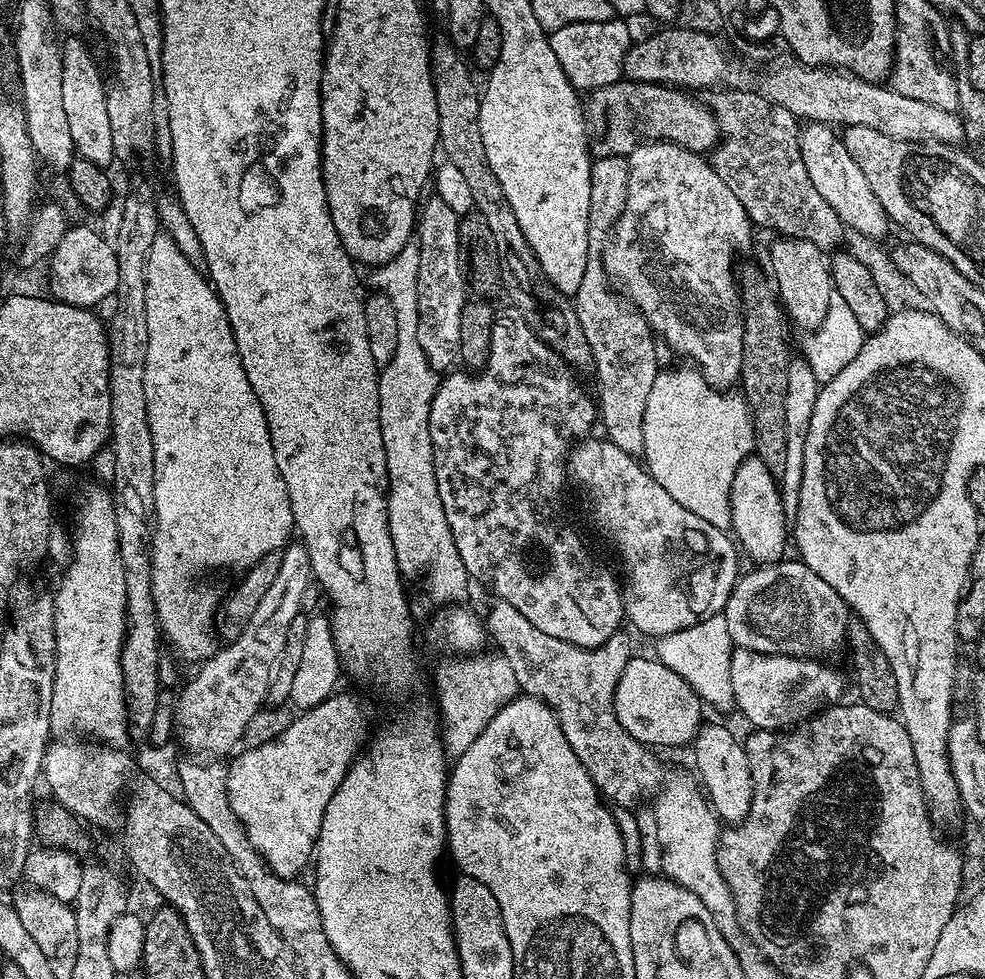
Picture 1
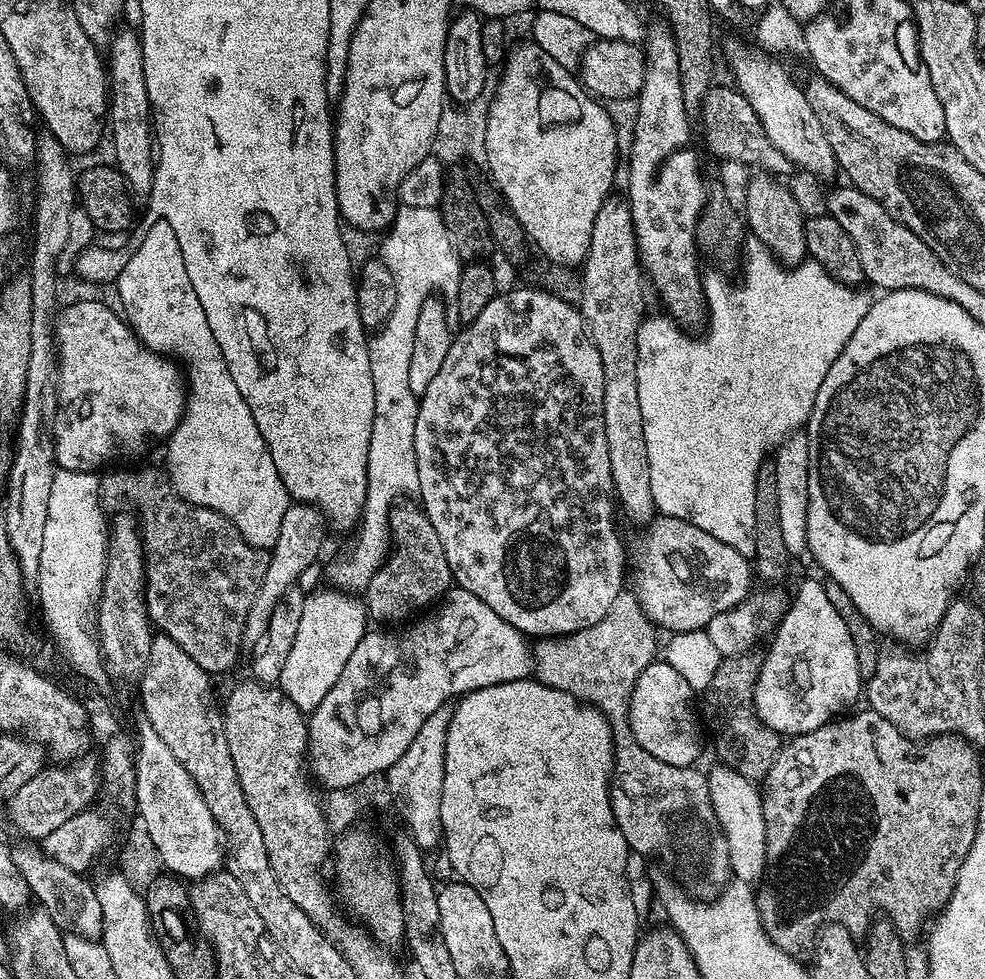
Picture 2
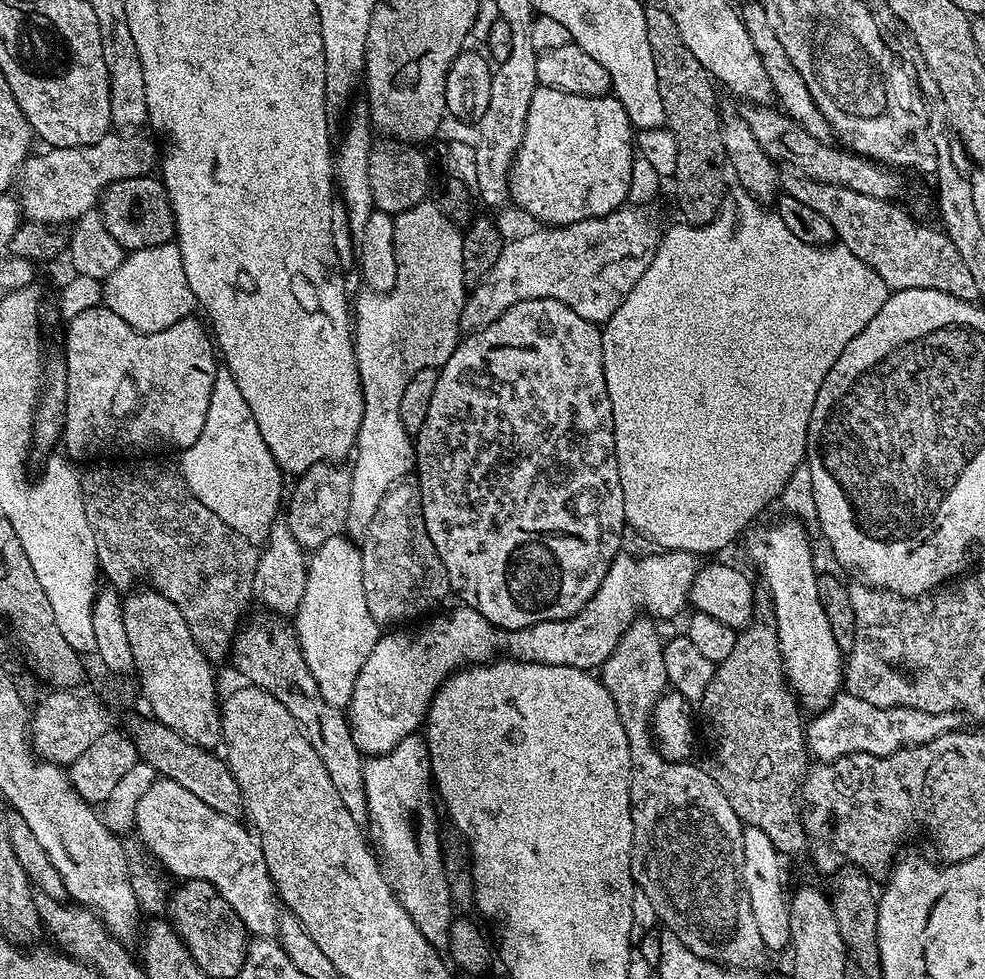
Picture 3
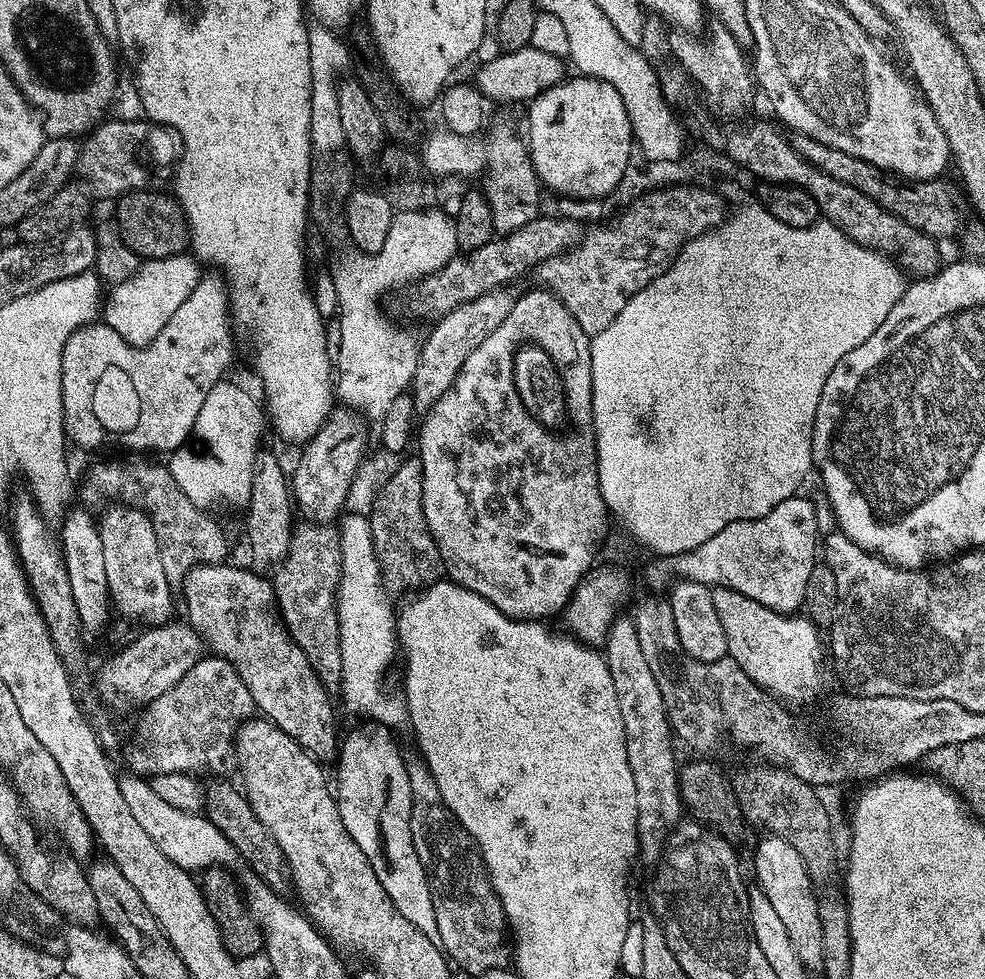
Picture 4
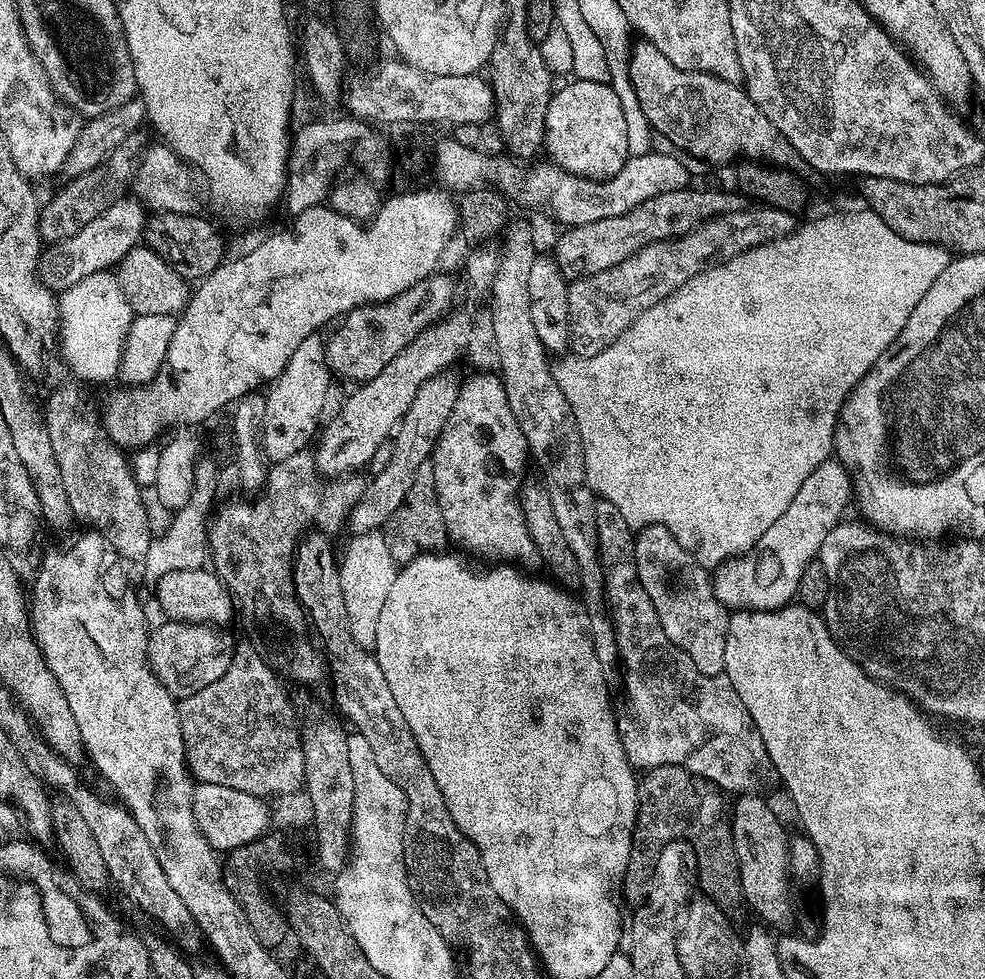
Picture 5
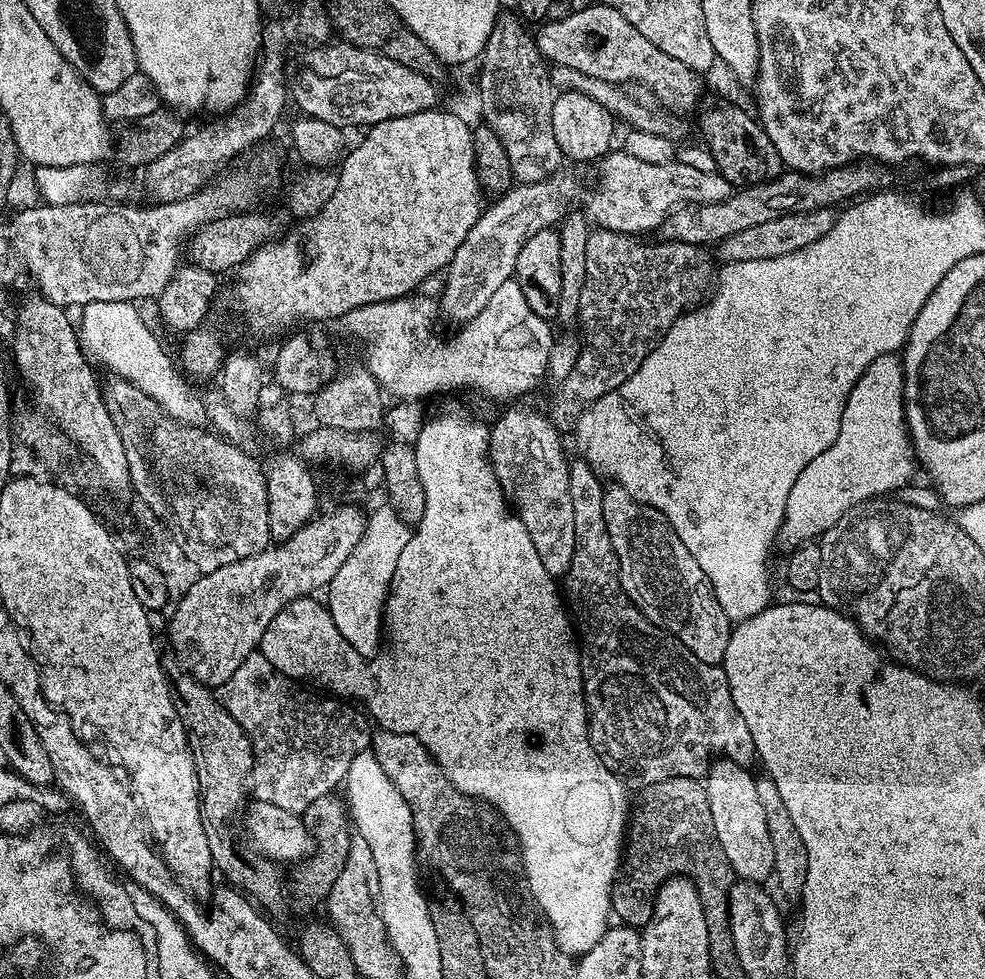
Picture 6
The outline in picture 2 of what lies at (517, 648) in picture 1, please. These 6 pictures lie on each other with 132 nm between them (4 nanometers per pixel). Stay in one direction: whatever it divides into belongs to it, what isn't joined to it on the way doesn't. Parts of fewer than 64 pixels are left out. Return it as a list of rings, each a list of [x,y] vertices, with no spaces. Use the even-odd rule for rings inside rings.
[[[631,590],[620,592],[602,622],[565,636],[559,642],[537,643],[534,648],[534,676],[540,683],[554,690],[562,690],[578,701],[591,704],[607,718],[616,745],[616,762],[610,781],[612,809],[618,830],[622,830],[622,838],[626,838],[629,849],[640,856],[654,854],[661,849],[667,850],[677,868],[675,879],[693,897],[707,902],[719,896],[733,879],[730,846],[726,846],[726,834],[710,802],[708,777],[703,771],[699,772],[699,767],[670,766],[654,758],[654,754],[646,754],[630,730],[628,703],[634,694],[634,686],[642,672],[657,659],[656,628],[652,624],[655,624],[653,617],[642,610],[639,595]]]

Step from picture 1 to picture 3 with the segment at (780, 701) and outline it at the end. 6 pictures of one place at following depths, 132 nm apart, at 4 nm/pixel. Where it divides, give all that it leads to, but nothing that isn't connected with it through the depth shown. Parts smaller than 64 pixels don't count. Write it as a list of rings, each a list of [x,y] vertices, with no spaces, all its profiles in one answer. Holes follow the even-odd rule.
[[[784,519],[765,528],[753,527],[747,533],[748,556],[756,563],[764,579],[763,587],[772,597],[778,638],[786,642],[784,671],[791,691],[797,697],[824,702],[836,696],[842,688],[842,644],[834,638],[830,618],[826,618],[826,610],[822,610],[822,602],[818,598],[818,567],[812,561],[809,529],[798,519]]]

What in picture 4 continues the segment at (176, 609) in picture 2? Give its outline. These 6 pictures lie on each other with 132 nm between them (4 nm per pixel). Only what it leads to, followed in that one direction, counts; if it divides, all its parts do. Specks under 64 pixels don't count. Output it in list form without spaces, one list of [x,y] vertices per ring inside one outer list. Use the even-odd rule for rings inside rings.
[[[140,456],[131,462],[110,460],[90,465],[78,482],[78,500],[92,514],[103,513],[113,502],[140,507],[151,518],[168,583],[183,585],[192,569],[203,564],[219,564],[228,552],[228,540],[221,526],[205,509],[200,509],[182,492],[165,463],[148,462]]]

